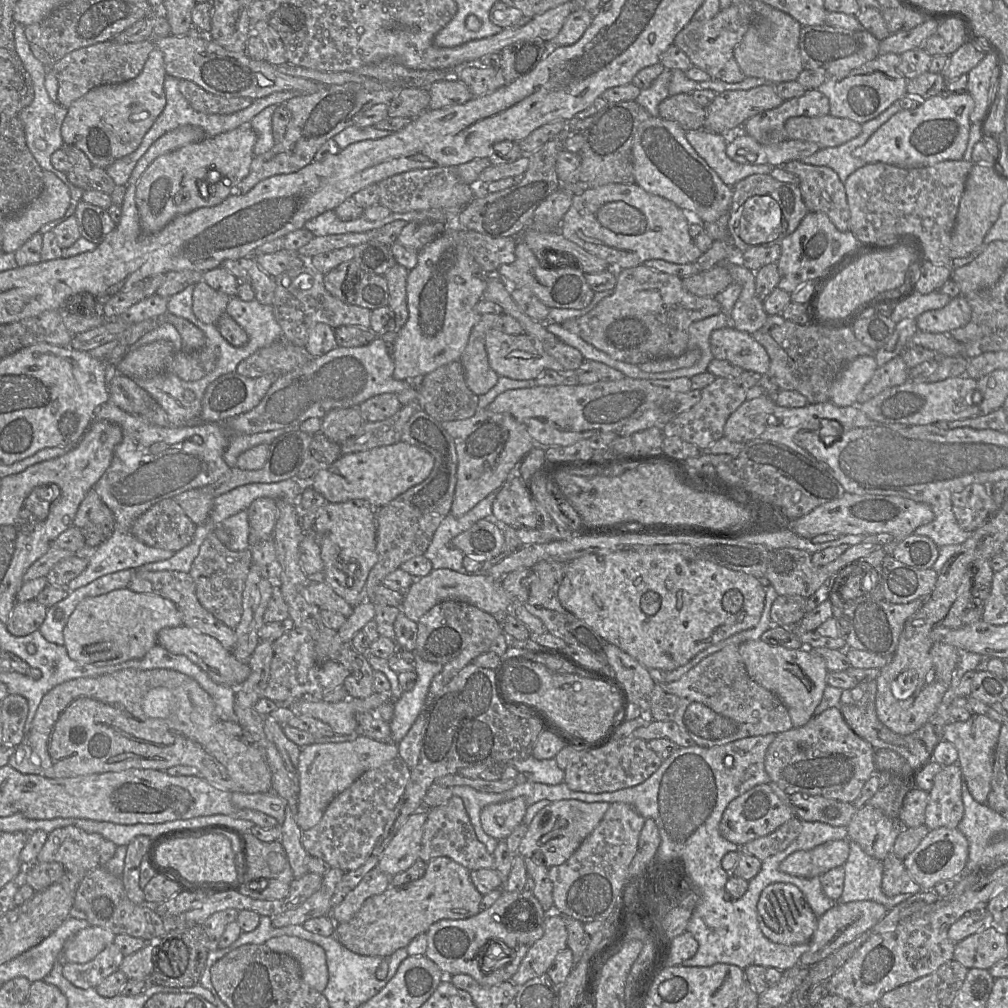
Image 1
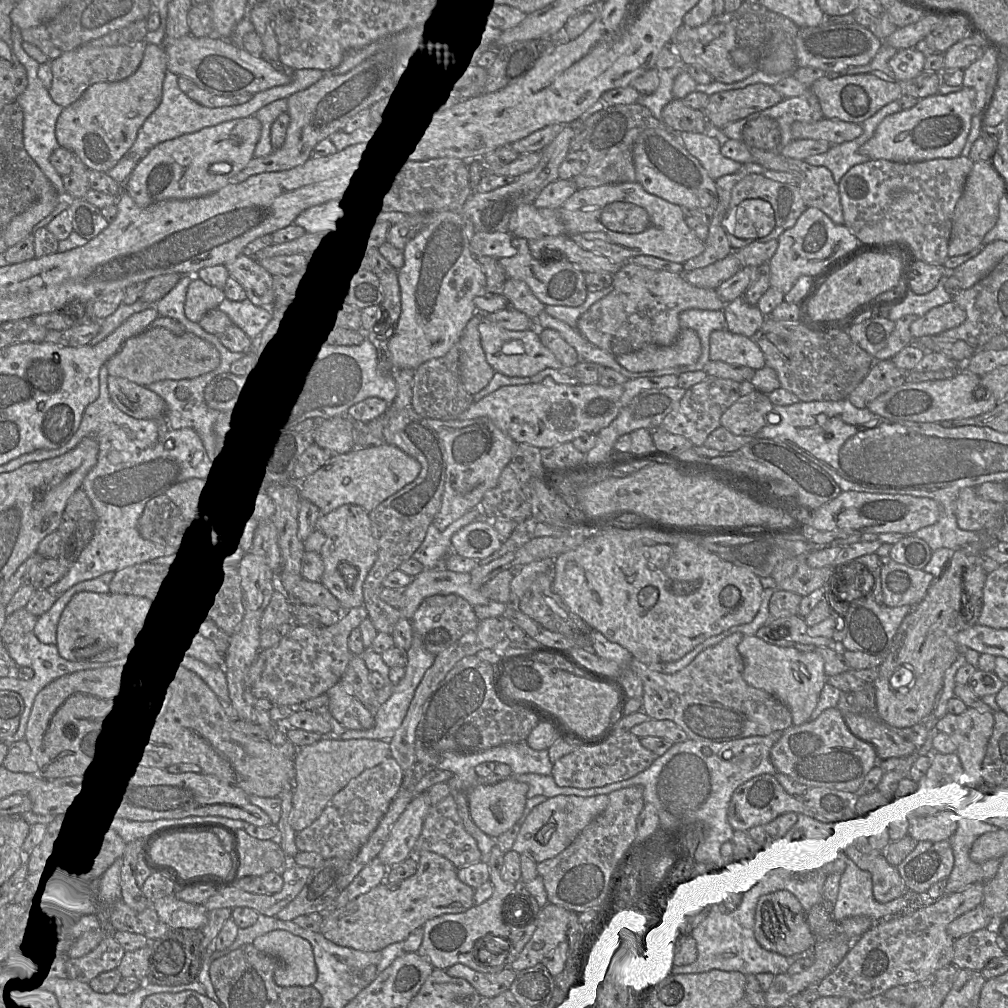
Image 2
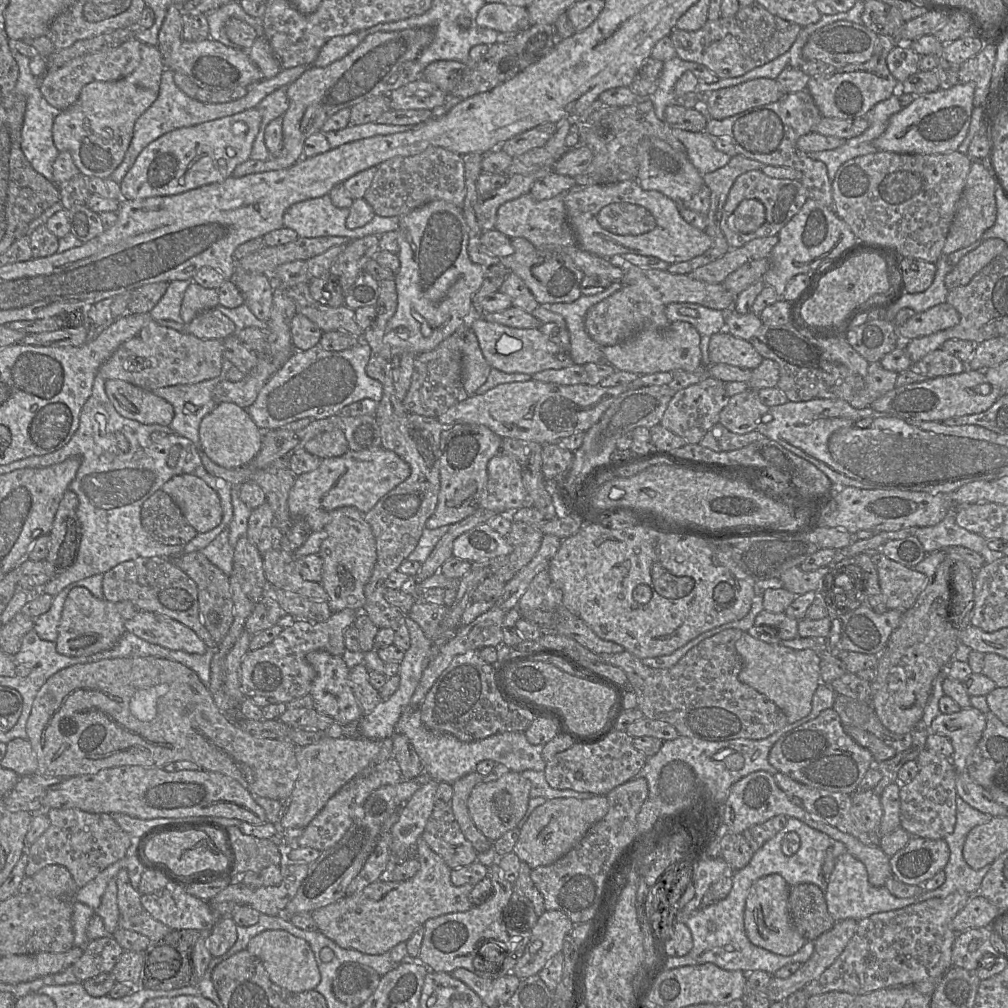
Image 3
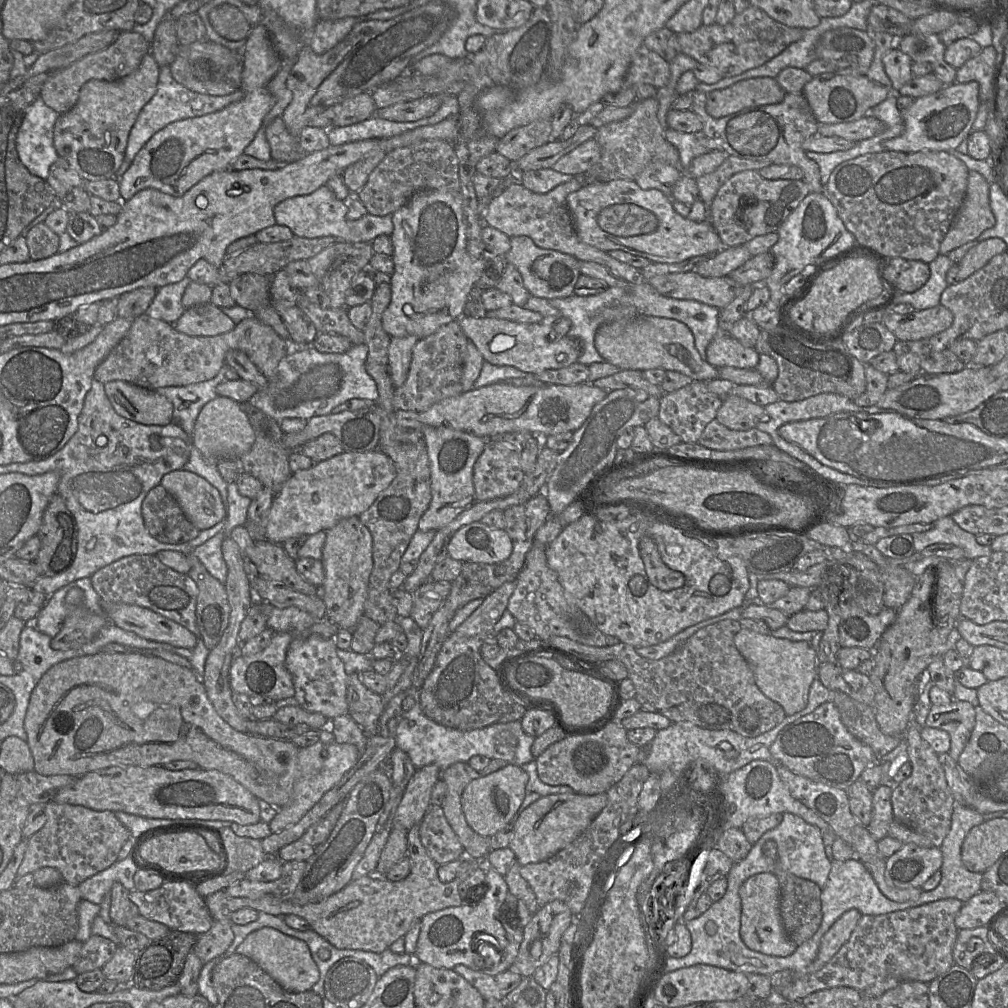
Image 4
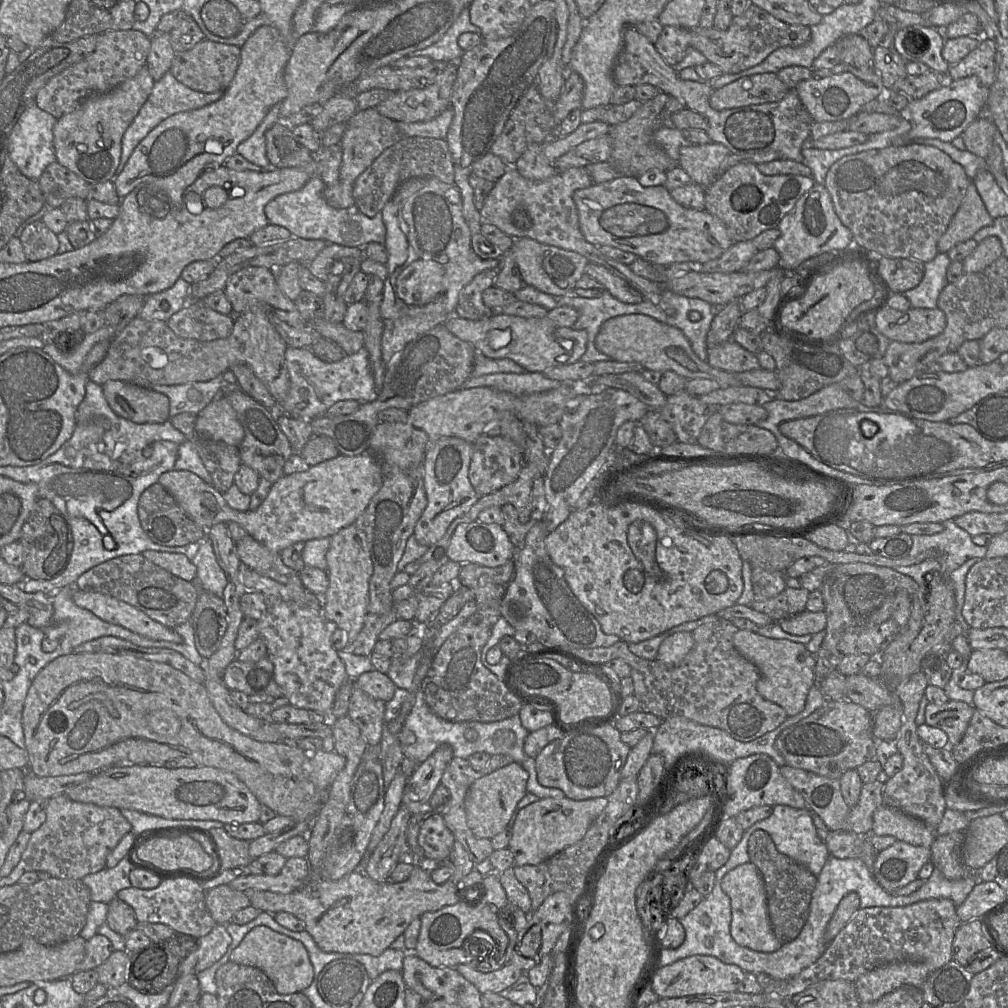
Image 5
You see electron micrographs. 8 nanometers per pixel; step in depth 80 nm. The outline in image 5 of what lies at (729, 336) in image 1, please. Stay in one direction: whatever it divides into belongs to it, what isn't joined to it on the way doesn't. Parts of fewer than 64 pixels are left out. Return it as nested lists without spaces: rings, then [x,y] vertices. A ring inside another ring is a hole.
[[[732,339],[718,346],[709,347],[707,352],[709,365],[730,373],[761,368],[757,354],[749,352]]]

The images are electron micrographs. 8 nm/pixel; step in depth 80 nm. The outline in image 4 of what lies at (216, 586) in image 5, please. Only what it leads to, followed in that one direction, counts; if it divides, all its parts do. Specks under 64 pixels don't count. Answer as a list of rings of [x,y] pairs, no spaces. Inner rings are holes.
[[[221,531],[196,547],[190,554],[197,557],[208,572],[223,584],[225,584],[228,577],[227,564],[222,554],[222,543],[226,536],[227,534]]]

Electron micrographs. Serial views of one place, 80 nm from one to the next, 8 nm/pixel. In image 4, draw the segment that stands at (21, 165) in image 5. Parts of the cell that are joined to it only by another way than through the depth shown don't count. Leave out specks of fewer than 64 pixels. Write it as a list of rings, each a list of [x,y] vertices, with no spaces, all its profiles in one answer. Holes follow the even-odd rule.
[[[38,96],[35,101],[28,106],[16,136],[16,150],[20,161],[31,174],[44,180],[49,176],[51,165],[59,157],[54,147],[54,125],[59,116],[59,113],[48,107],[43,99]]]

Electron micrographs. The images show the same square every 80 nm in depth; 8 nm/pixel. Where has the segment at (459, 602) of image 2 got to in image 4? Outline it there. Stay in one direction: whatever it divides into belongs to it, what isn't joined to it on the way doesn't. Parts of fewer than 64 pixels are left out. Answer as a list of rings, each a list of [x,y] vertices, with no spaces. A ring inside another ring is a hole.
[[[428,581],[413,592],[414,602],[410,617],[422,629],[426,629],[434,614],[444,604],[452,590],[450,582]]]

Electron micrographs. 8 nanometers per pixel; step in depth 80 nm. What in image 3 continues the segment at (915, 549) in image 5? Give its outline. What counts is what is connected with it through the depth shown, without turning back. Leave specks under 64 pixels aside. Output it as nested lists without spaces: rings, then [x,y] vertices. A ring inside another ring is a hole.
[[[951,509],[938,524],[917,529],[914,536],[921,542],[927,554],[950,546],[962,546],[979,553],[985,563],[1004,556],[1002,551],[991,550],[984,537],[960,527],[955,517],[955,509]]]

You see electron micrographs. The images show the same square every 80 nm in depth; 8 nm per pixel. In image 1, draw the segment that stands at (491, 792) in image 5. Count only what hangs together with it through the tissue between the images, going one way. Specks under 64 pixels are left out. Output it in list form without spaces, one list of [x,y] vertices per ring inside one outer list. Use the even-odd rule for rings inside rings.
[[[523,797],[487,805],[480,814],[483,830],[497,840],[506,839],[522,823],[526,809]]]

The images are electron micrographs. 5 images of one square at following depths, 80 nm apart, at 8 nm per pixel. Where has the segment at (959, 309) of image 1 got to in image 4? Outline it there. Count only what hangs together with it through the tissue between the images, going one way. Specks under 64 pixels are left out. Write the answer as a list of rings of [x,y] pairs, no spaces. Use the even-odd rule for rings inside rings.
[[[942,305],[910,314],[886,313],[882,323],[899,341],[918,341],[930,338],[948,329],[953,313]]]

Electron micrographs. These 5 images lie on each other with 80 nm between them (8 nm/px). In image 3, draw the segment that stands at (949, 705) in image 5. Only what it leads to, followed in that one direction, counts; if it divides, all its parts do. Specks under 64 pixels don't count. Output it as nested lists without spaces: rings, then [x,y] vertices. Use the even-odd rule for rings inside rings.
[[[971,706],[955,713],[940,713],[929,725],[931,733],[951,740],[954,751],[950,760],[957,774],[966,771],[967,758],[975,750],[986,726],[985,714]]]

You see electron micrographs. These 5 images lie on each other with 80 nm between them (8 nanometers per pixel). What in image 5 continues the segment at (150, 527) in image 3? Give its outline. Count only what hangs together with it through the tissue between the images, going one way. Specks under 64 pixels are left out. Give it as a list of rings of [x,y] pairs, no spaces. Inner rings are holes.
[[[158,481],[142,492],[138,502],[138,516],[147,535],[163,546],[183,546],[191,542],[203,541],[206,536],[206,529],[192,520],[173,495]]]

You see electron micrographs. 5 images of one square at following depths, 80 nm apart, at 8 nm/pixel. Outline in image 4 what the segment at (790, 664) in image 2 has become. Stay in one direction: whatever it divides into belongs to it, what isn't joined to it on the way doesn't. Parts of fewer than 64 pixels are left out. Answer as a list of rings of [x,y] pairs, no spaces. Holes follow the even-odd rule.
[[[746,628],[735,635],[734,643],[752,670],[757,687],[767,698],[778,703],[787,716],[806,708],[810,687],[817,677],[817,653],[810,643],[763,635]]]

